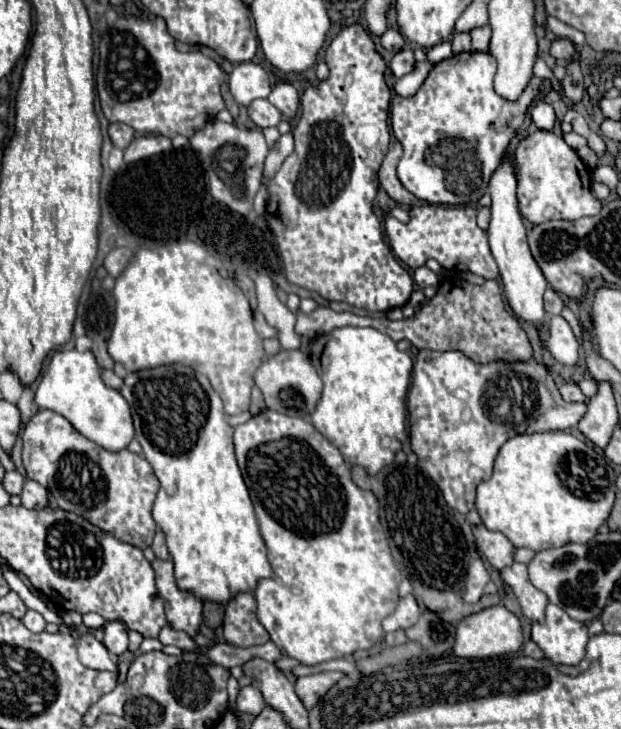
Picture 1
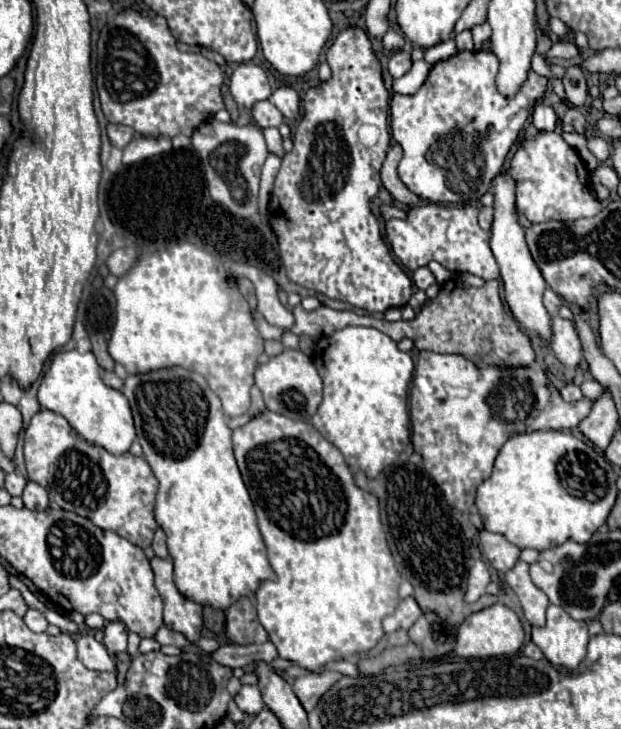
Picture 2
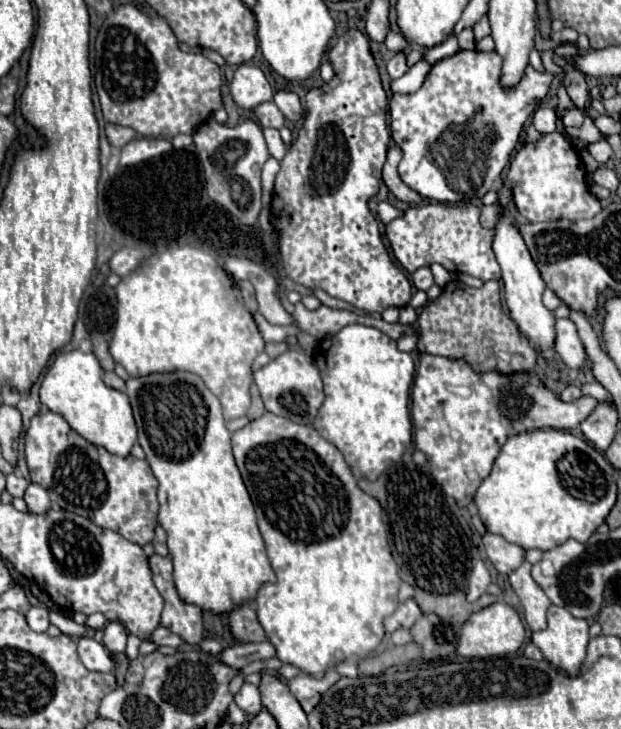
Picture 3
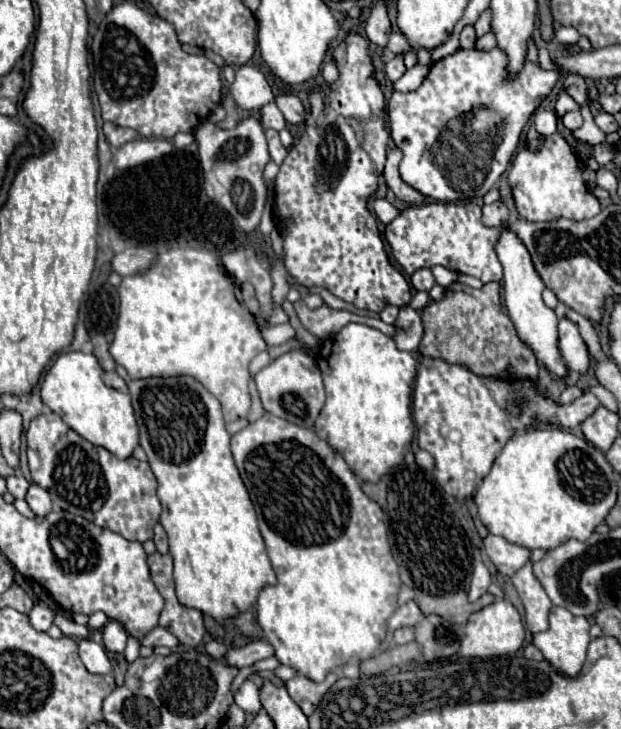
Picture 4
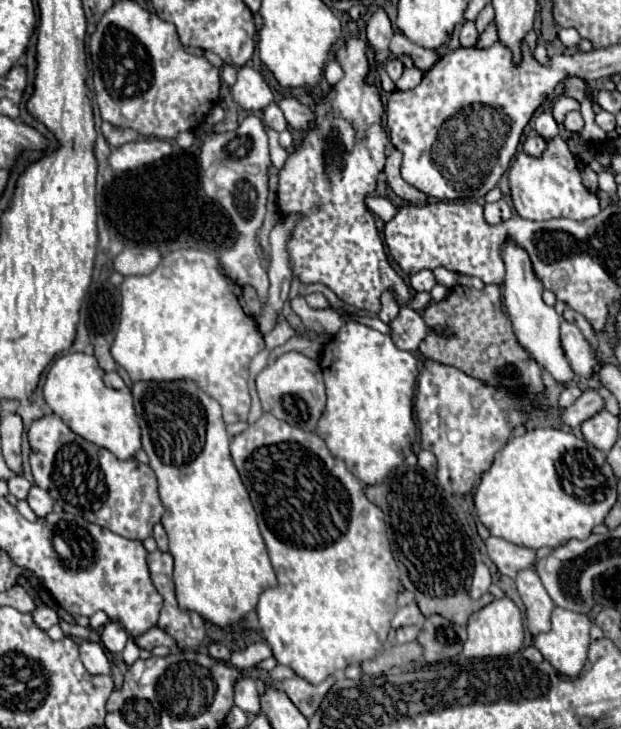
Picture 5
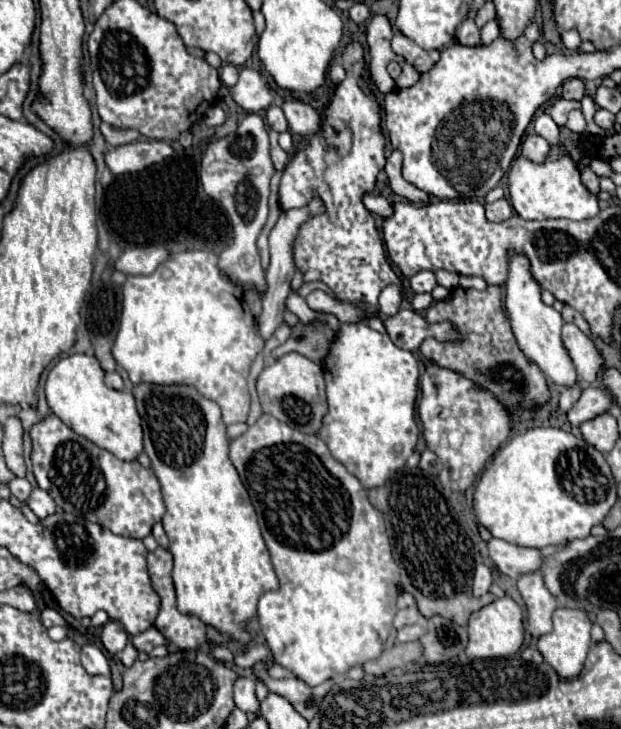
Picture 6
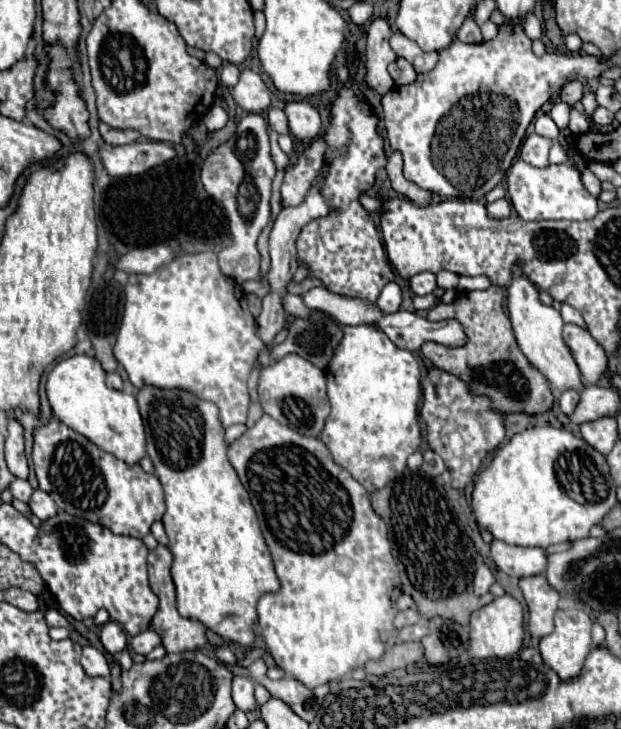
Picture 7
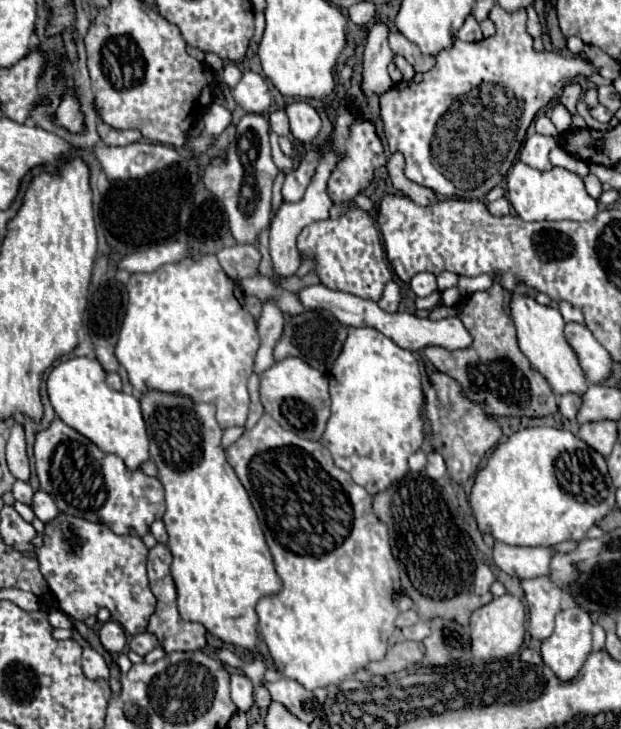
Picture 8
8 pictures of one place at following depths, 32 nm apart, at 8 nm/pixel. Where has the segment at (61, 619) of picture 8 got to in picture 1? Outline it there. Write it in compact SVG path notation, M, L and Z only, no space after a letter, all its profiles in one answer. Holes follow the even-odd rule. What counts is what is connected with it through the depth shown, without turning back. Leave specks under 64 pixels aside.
M28 610L28 612L26 612L26 616L22 618L22 624L24 624L30 632L42 632L42 630L44 630L44 626L46 626L46 620L44 620L38 612Z

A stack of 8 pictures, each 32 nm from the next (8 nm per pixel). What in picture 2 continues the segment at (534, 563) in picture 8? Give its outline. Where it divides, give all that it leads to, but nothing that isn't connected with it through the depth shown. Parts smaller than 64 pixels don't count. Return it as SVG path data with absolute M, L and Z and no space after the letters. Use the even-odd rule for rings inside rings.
M482 528L482 530L478 530L478 540L480 540L484 556L490 560L490 564L498 572L510 570L518 562L520 548L510 544L502 534L494 534L494 532L488 532L486 528Z

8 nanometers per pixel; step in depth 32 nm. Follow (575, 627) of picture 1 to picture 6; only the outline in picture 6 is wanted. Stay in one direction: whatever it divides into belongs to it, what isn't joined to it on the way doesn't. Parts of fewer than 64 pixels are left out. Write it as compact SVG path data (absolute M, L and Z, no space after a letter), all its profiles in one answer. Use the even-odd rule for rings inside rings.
M556 608L554 610L554 630L538 638L538 650L542 652L544 660L562 676L562 678L574 678L580 674L586 654L590 650L590 628L592 622L586 612L582 610L568 610L568 608Z

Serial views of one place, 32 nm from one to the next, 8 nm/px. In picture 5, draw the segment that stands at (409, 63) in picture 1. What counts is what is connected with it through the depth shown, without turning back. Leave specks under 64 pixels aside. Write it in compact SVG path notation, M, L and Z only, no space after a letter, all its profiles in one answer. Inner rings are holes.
M392 58L392 60L386 64L386 72L388 72L388 76L396 82L396 80L402 76L402 72L404 72L402 60L400 60L400 58Z

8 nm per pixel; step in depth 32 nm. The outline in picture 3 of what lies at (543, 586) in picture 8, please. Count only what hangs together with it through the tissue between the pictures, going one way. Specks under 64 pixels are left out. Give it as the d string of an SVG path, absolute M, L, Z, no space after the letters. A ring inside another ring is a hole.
M522 562L514 572L508 574L510 586L516 590L522 606L524 606L524 618L532 630L542 630L546 626L546 610L550 606L548 596L530 576L530 564Z

